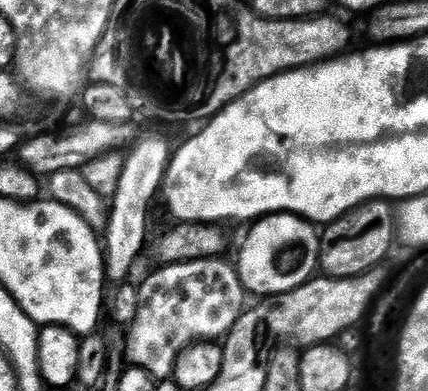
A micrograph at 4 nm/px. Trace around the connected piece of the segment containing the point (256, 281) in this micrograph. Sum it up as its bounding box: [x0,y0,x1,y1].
[234,212,320,297]

